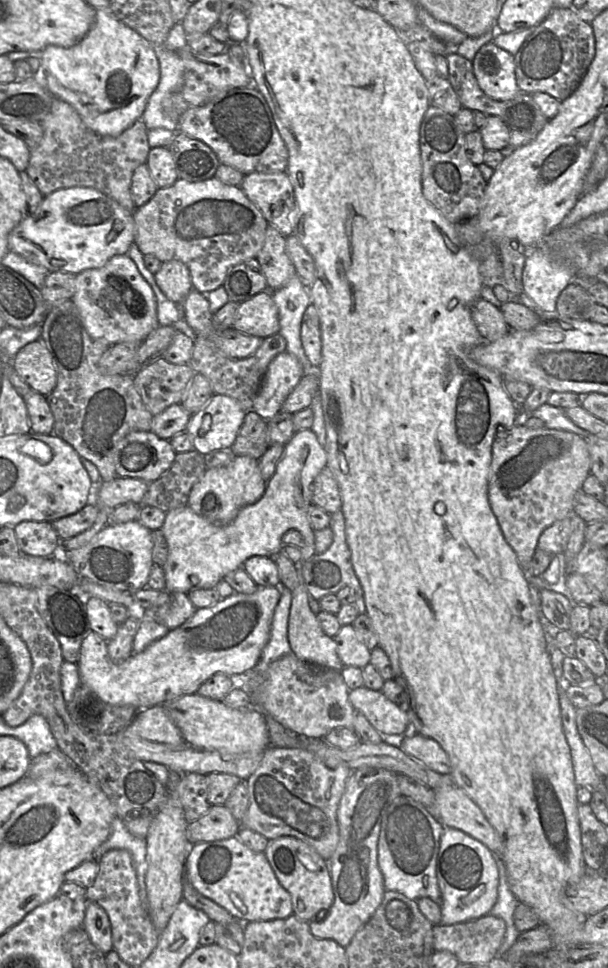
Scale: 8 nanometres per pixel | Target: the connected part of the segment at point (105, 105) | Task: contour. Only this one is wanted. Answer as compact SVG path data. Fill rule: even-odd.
M96 9L95 19L88 33L77 44L71 47L61 47L57 45L48 45L41 51L40 67L33 78L41 87L48 91L55 99L61 99L70 104L79 114L83 123L94 132L104 135L117 137L125 129L131 126L135 121L141 119L149 97L157 87L160 80L160 66L157 56L152 48L152 44L143 38L132 28L107 13L104 10Z

